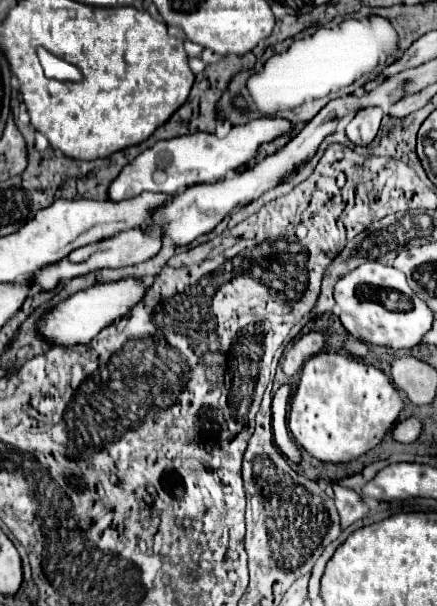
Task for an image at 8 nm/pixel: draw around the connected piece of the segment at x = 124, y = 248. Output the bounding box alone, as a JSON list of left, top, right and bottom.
[29,229,163,291]

